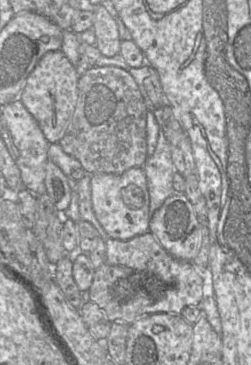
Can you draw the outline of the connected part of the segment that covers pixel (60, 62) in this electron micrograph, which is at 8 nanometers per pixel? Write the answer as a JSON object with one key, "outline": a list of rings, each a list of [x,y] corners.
{"outline":[[[61,50],[50,51],[29,74],[18,97],[51,144],[59,143],[71,122],[78,100],[79,77],[76,67]]]}

